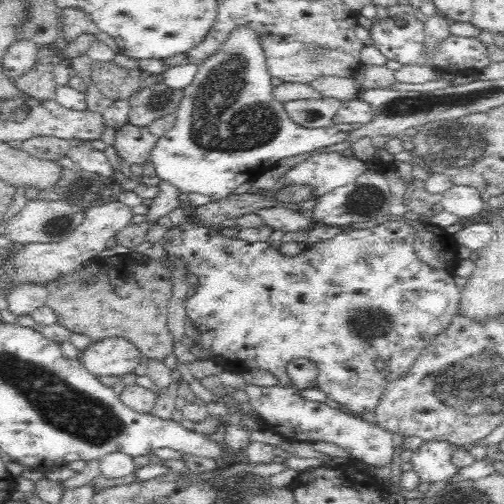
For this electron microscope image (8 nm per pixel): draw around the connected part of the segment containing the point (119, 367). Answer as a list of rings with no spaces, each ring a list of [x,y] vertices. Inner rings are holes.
[[[120,336],[106,338],[86,347],[79,359],[97,377],[124,376],[146,361],[134,343]]]

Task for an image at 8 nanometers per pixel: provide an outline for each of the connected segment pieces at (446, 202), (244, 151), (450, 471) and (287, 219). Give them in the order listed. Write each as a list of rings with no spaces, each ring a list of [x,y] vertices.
[[[452,186],[441,196],[442,209],[459,217],[460,221],[468,221],[486,209],[478,191],[469,187]]]
[[[240,26],[224,42],[224,46],[220,46],[218,54],[210,56],[198,67],[191,84],[175,100],[177,110],[174,126],[156,139],[150,151],[155,176],[161,182],[176,187],[180,193],[198,193],[209,196],[212,202],[216,202],[226,198],[246,181],[258,179],[282,158],[308,154],[348,141],[350,131],[345,132],[335,126],[309,129],[292,122],[282,103],[272,98],[271,76],[268,74],[262,51],[255,34],[247,26]]]
[[[424,441],[411,455],[410,462],[414,467],[413,471],[418,474],[419,480],[427,480],[431,484],[438,482],[438,480],[446,480],[446,478],[454,476],[458,470],[453,466],[451,460],[452,454],[458,448],[461,448],[461,446],[453,445],[446,441]]]
[[[276,205],[272,208],[262,208],[256,212],[265,226],[270,226],[276,231],[298,232],[300,230],[311,230],[315,223],[310,216],[292,212],[286,208]]]

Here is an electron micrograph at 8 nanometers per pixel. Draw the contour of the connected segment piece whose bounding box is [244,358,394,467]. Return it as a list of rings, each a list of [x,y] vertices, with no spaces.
[[[296,358],[287,366],[288,376],[291,382],[288,388],[280,385],[268,388],[248,385],[247,392],[249,402],[257,416],[264,422],[272,433],[279,434],[282,439],[292,442],[330,442],[348,452],[350,458],[362,461],[365,465],[386,466],[391,464],[394,447],[392,446],[392,433],[384,430],[375,422],[368,423],[360,416],[351,413],[342,413],[338,409],[326,404],[318,404],[314,401],[306,401],[295,395],[302,388],[313,386],[318,369],[306,358]]]

